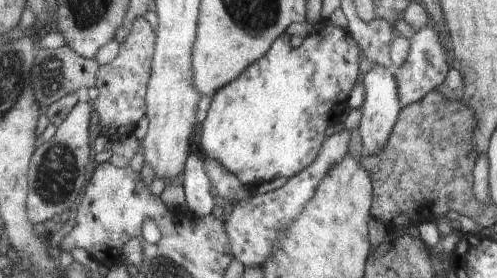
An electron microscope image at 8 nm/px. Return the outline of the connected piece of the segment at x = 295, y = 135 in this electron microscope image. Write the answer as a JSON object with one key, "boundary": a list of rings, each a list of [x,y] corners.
{"boundary":[[[327,22],[326,25],[322,23],[322,25],[317,27],[315,32],[309,34],[309,36],[305,36],[303,44],[296,48],[289,47],[283,38],[283,35],[276,38],[265,56],[262,56],[257,62],[249,65],[237,78],[234,78],[223,88],[220,88],[212,96],[207,117],[201,123],[200,144],[202,152],[207,154],[209,158],[215,158],[225,170],[234,174],[243,186],[250,189],[254,189],[262,182],[271,182],[275,178],[289,178],[305,170],[319,156],[319,150],[321,150],[323,141],[326,139],[325,132],[327,128],[341,118],[348,110],[347,104],[350,92],[353,90],[355,84],[361,80],[361,74],[359,73],[360,48],[349,30],[336,27],[331,22]]]}

